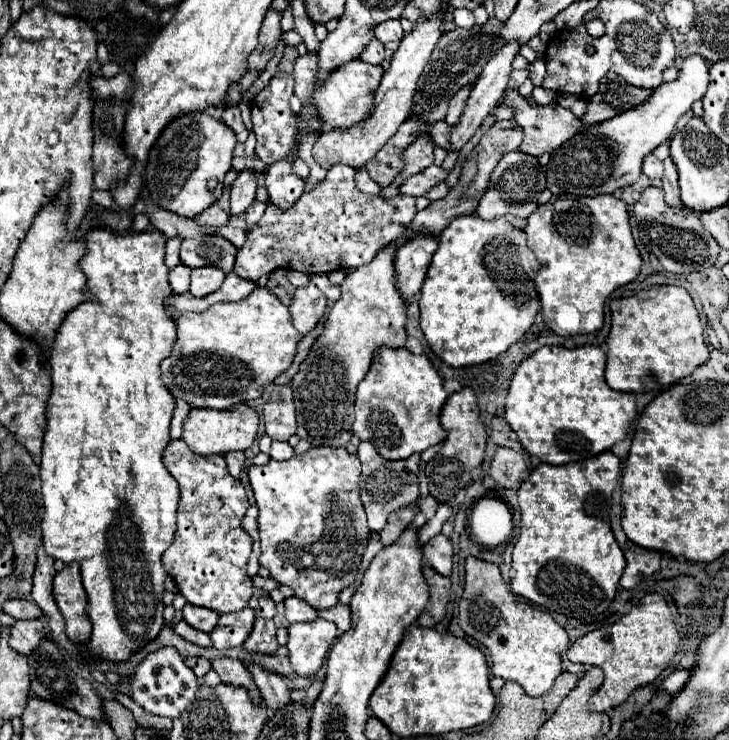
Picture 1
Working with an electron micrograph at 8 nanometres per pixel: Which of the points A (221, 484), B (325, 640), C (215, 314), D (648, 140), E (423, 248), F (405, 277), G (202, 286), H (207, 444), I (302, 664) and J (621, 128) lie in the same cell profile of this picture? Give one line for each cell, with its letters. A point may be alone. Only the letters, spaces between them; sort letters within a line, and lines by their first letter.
A
B I
C
D J
E F
G
H

